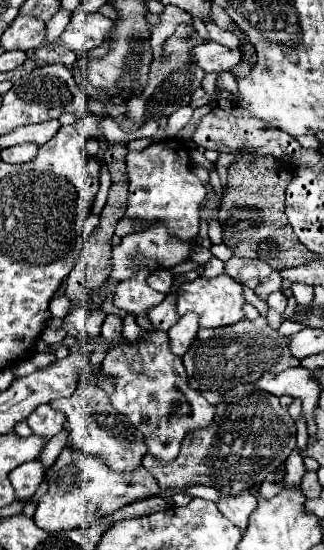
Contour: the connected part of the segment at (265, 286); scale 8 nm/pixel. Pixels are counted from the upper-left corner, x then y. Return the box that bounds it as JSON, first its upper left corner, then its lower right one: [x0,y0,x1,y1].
[254,271,282,301]

